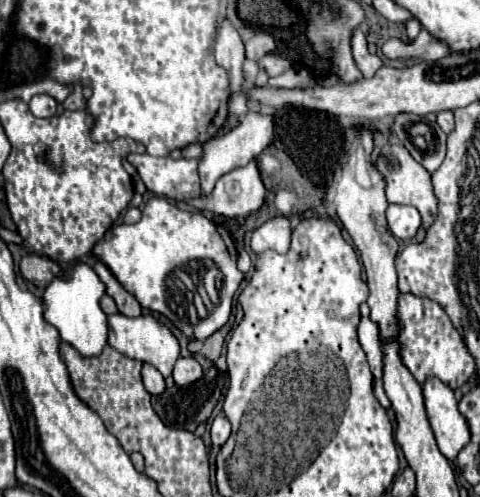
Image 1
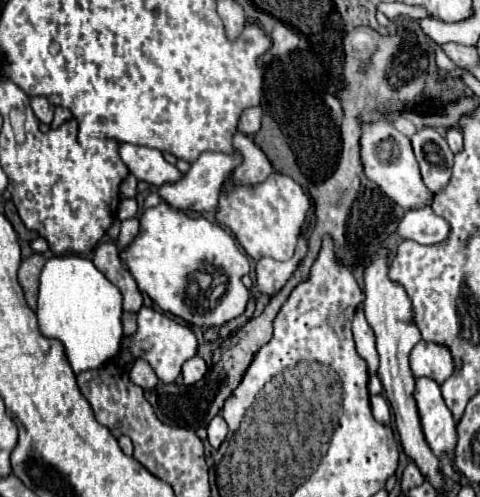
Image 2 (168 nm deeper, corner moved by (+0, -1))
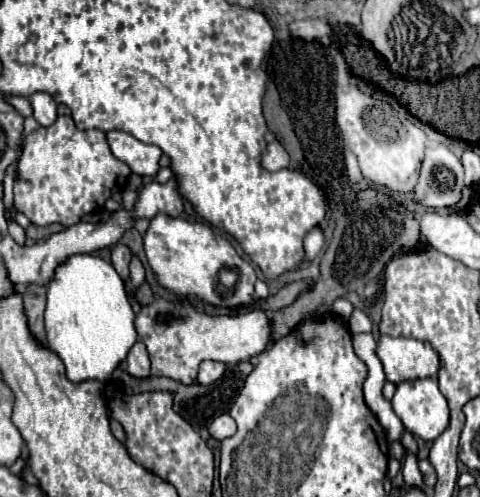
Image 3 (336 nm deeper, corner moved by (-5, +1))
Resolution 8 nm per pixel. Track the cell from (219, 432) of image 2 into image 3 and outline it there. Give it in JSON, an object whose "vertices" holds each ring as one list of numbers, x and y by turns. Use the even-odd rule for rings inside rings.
{"vertices":[[222,413,222,415,218,415,212,421,212,425,208,427,208,431,210,431,210,435,214,439,222,441,222,439,226,439,226,437,230,437,230,435,236,433,236,423,234,423,234,419,228,413]]}

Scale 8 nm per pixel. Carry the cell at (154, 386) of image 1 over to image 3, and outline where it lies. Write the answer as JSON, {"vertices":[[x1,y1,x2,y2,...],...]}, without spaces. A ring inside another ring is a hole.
{"vertices":[[138,339,138,341,134,343,134,347,130,349,126,363,128,363,128,373,130,373,132,377,144,379,144,377,150,375,150,359,148,359,148,351,146,351,146,347,144,347,144,343,142,343,140,339]]}

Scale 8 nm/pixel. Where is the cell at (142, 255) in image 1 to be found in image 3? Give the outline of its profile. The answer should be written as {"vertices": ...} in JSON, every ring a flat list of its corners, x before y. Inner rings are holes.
{"vertices":[[156,215,144,235,144,251,158,283,172,293,194,295,220,307,238,307,254,301,254,267,236,251,226,235,214,233,204,223]]}

